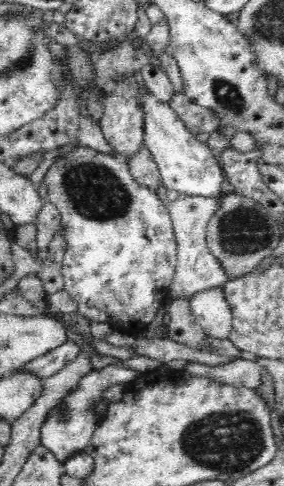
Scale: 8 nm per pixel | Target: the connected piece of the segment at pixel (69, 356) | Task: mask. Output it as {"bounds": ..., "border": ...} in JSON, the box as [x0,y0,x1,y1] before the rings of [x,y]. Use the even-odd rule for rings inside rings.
{"bounds":[20,341,79,379],"border":[[[65,341],[65,344],[49,350],[47,354],[43,354],[43,356],[24,364],[20,370],[30,370],[43,379],[47,378],[47,376],[53,376],[61,368],[65,368],[69,362],[73,362],[79,356],[79,350],[77,344]]]}

